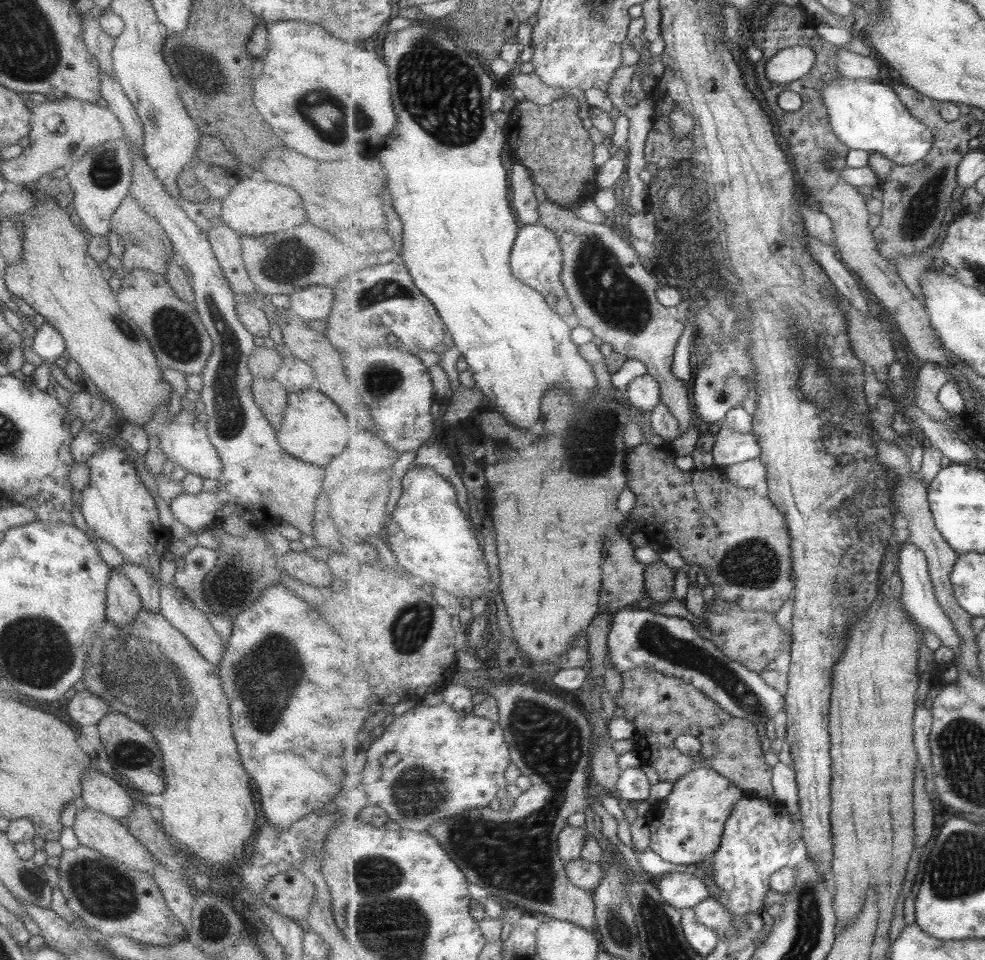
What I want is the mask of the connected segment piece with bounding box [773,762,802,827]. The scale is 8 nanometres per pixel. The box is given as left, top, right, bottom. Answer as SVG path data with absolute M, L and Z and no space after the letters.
M779 762L775 766L775 785L777 799L780 800L790 811L799 827L802 827L802 806L800 786L797 771L792 770L792 764Z

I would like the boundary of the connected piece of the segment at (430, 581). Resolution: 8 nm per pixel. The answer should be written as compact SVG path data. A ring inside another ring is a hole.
M426 465L411 466L403 477L403 494L392 518L387 522L384 537L389 540L393 555L397 558L394 563L404 568L407 574L425 580L428 588L444 589L461 599L469 596L473 601L474 598L485 598L486 590L492 590L492 568L488 564L485 548L481 546L474 530L473 520L468 518L468 514L460 506L458 495L458 488L435 468Z

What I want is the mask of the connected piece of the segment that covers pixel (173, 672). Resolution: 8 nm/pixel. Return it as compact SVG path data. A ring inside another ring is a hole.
M142 608L136 613L136 617L134 617L134 620L129 625L116 625L116 623L112 623L110 619L106 618L101 630L96 631L96 637L94 637L94 640L90 643L90 647L88 647L88 659L86 659L86 667L84 667L83 682L90 692L94 692L96 696L100 696L102 700L108 702L112 711L125 714L128 718L132 718L132 720L143 724L144 728L147 728L154 738L156 738L155 740L158 742L163 755L163 768L166 780L166 788L162 793L164 804L161 808L164 816L164 819L161 821L162 828L166 831L166 834L172 837L176 844L186 848L193 856L208 860L210 864L219 868L226 869L231 864L237 862L238 859L246 858L246 842L248 842L248 839L254 833L256 804L252 800L250 778L248 778L246 770L242 768L242 760L238 756L238 748L236 748L237 744L232 731L228 697L222 688L222 679L220 679L218 668L211 662L208 662L196 650L196 647L164 618L162 613L154 613Z

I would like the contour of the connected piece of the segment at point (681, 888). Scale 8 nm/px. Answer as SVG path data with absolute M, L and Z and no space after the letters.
M702 870L669 874L659 884L659 890L666 898L670 907L679 909L695 908L712 897L712 892L702 876Z

